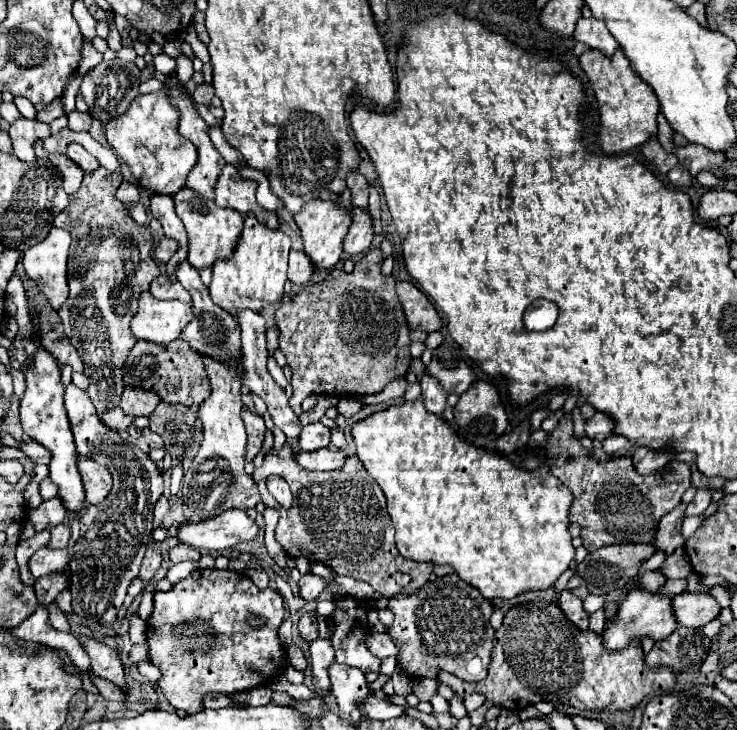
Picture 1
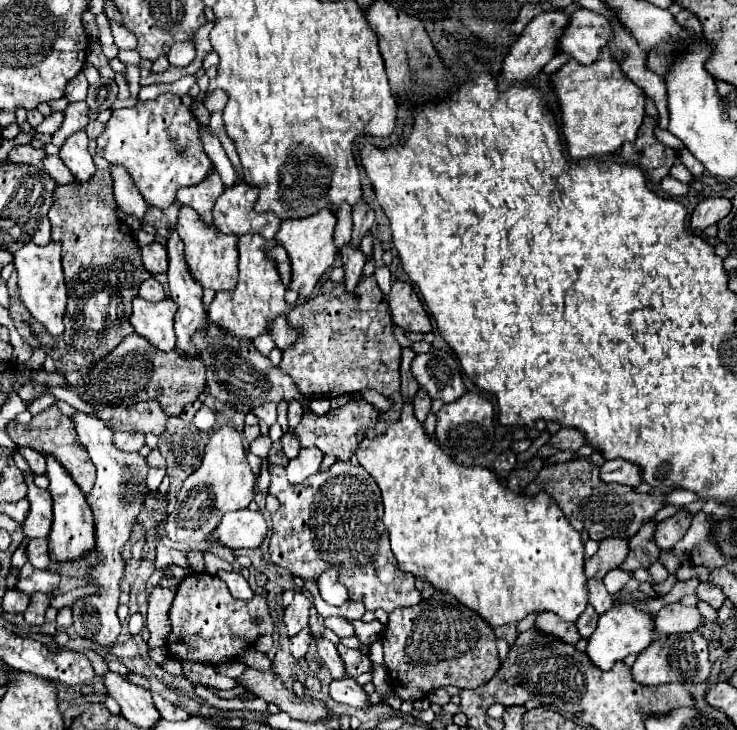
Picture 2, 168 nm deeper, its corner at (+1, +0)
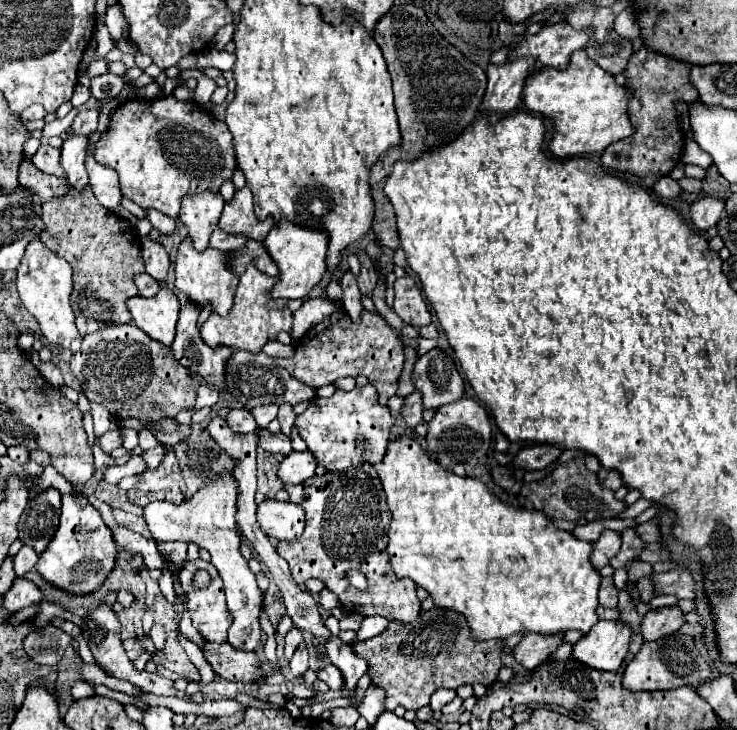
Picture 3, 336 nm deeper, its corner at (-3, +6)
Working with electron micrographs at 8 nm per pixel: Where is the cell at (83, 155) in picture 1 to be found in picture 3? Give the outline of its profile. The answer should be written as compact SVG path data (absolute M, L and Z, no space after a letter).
M73 135L65 139L61 149L61 167L65 171L65 179L77 191L81 191L89 183L85 169L85 149L87 149L85 135Z

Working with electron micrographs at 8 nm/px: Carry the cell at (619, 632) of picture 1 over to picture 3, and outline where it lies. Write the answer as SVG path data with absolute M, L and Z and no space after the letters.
M599 621L591 627L591 633L587 637L581 637L571 651L571 657L587 667L599 669L599 671L617 671L625 659L625 653L629 651L631 641L631 629L623 621Z

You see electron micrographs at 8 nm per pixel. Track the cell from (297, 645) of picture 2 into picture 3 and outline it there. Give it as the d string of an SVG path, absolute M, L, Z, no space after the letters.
M301 645L301 647L295 651L289 667L291 667L291 671L293 671L295 677L303 677L303 675L305 675L305 671L309 669L309 653L307 653L305 645Z

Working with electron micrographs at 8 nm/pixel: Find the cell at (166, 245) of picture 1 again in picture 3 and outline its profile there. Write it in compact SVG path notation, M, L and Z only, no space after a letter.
M143 237L141 243L143 243L143 259L145 259L145 265L147 265L147 273L157 283L163 283L165 277L167 277L169 265L171 265L167 251L163 249L161 243L155 243L149 237Z

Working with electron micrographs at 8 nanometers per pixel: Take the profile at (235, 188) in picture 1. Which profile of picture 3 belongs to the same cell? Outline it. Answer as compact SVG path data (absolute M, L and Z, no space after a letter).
M247 187L239 189L231 203L225 203L223 215L219 219L219 227L225 233L243 235L243 237L255 239L255 241L265 241L265 237L273 225L275 225L275 221L271 221L271 219L265 219L265 223L263 223L255 217L253 197Z

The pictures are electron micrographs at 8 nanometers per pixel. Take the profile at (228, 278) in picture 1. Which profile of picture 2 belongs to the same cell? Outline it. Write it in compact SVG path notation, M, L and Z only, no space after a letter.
M245 234L239 237L239 283L233 291L217 293L213 303L209 305L209 319L219 323L223 329L231 331L237 337L255 339L257 335L265 333L265 327L275 317L289 311L289 305L285 303L285 287L281 283L277 265L273 259L269 259L267 251L273 249L275 241L265 241L261 235Z

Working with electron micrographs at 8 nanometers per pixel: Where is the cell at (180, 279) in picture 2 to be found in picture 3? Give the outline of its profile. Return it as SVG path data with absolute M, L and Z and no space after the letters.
M183 305L177 321L177 337L171 345L175 359L187 367L193 375L201 377L211 387L227 389L225 383L225 367L231 357L231 349L211 349L201 337L197 327L199 309L191 309L191 305Z

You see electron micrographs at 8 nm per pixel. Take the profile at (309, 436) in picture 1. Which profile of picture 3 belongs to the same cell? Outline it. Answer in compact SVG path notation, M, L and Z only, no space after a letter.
M259 429L259 445L267 451L267 453L279 453L279 455L289 455L293 451L289 437L285 437L285 433L271 433L269 429Z

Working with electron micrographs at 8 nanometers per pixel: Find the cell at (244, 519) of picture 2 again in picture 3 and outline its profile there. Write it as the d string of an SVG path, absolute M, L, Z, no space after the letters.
M263 501L257 509L261 529L279 541L291 541L305 529L305 511L291 501Z

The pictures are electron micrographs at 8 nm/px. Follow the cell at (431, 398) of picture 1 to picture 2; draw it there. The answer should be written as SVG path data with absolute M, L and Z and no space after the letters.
M419 389L415 399L413 399L413 407L415 407L415 417L423 423L425 417L431 413L431 397L425 389Z

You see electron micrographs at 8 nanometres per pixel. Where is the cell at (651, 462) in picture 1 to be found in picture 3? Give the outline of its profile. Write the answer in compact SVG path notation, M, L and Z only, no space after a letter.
M599 469L597 471L597 479L611 491L617 491L621 485L623 485L623 479L619 477L619 473L615 471L609 471L609 469Z

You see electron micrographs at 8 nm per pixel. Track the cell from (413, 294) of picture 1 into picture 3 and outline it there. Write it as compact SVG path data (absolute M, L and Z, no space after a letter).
M409 275L395 281L393 311L403 319L403 323L409 323L413 327L431 323L431 313L423 301L421 289L417 287L417 281Z

